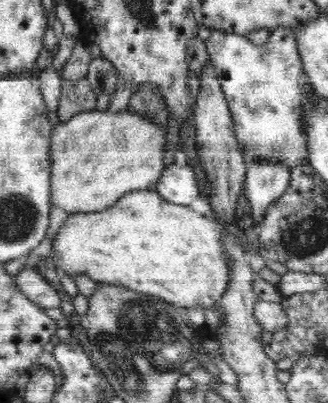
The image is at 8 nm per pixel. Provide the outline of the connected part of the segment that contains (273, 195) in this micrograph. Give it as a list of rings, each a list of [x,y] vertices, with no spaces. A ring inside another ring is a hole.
[[[249,164],[244,194],[249,199],[256,227],[262,223],[267,209],[285,193],[291,172],[275,168],[275,164]]]

